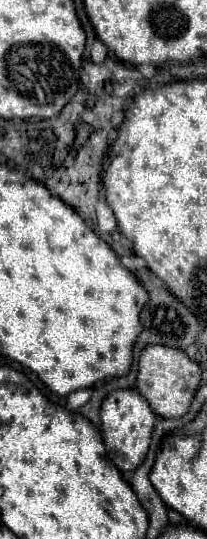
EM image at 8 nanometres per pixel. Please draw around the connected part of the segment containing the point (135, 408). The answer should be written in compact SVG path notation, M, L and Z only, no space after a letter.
M116 389L106 395L100 407L100 421L102 421L102 439L108 451L108 457L120 471L134 471L142 459L146 457L150 435L156 425L156 415L146 405L146 399L136 389Z

